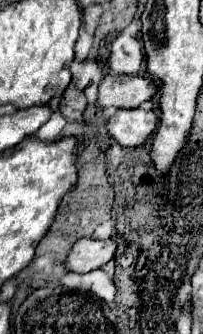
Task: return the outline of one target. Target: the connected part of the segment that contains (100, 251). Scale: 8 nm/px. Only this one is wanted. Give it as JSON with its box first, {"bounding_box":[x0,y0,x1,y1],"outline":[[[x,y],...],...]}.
{"bounding_box":[62,238,116,274],"outline":[[[80,238],[68,252],[66,260],[62,262],[68,272],[86,274],[90,270],[96,270],[104,266],[108,260],[114,258],[116,242],[114,240],[92,240],[92,238]]]}

